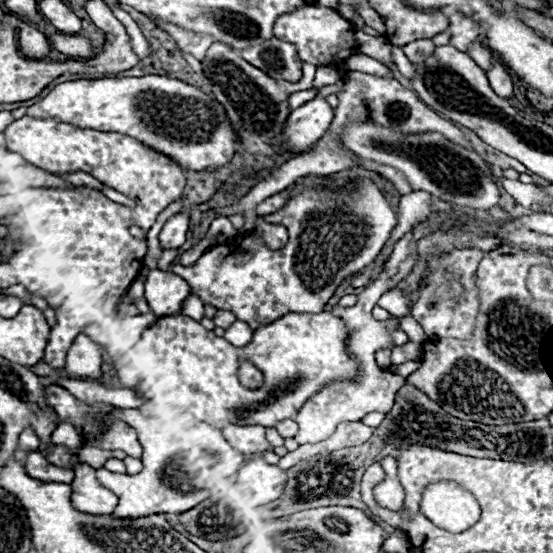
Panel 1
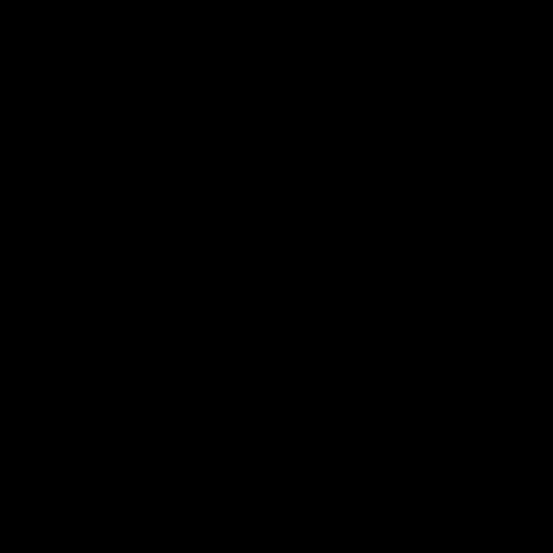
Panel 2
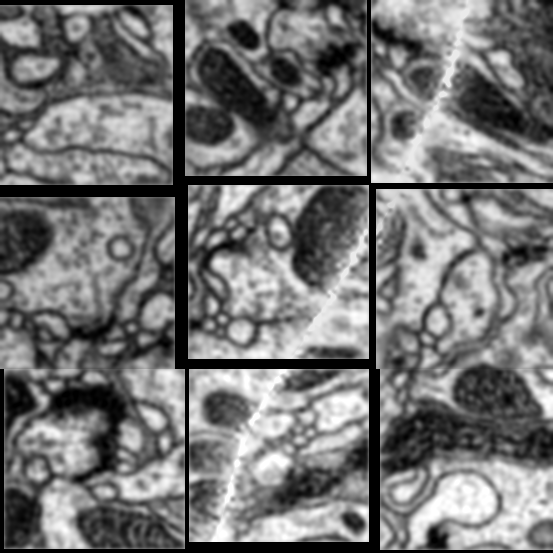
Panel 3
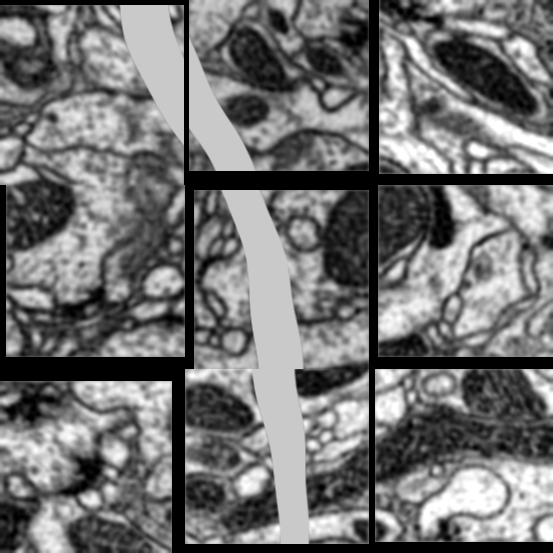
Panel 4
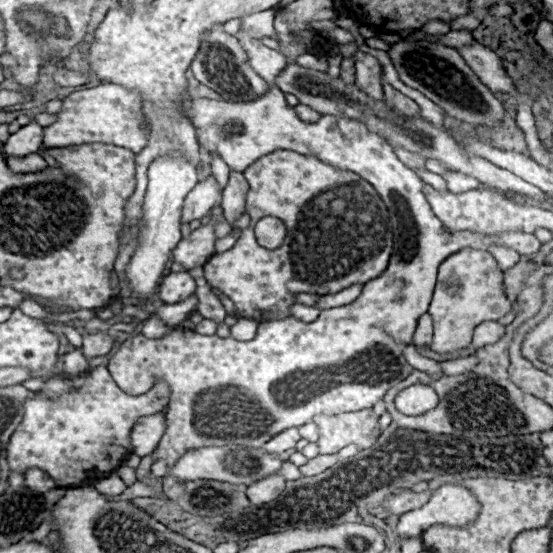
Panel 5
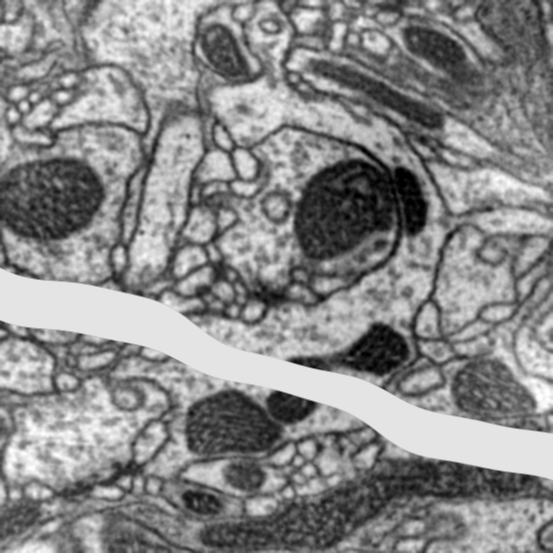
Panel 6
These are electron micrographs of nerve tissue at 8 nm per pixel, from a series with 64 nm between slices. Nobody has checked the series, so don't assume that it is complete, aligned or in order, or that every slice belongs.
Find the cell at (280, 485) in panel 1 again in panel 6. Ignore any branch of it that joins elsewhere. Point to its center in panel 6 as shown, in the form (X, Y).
(258, 507)

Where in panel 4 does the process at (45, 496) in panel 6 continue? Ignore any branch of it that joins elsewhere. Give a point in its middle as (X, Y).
(19, 488)

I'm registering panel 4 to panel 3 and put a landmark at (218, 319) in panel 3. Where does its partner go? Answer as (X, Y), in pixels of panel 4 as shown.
(212, 332)

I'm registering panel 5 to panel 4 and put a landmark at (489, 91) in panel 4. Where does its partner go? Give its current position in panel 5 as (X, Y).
(458, 107)

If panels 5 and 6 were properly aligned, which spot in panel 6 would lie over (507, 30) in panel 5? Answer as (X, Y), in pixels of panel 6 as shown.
(512, 13)

